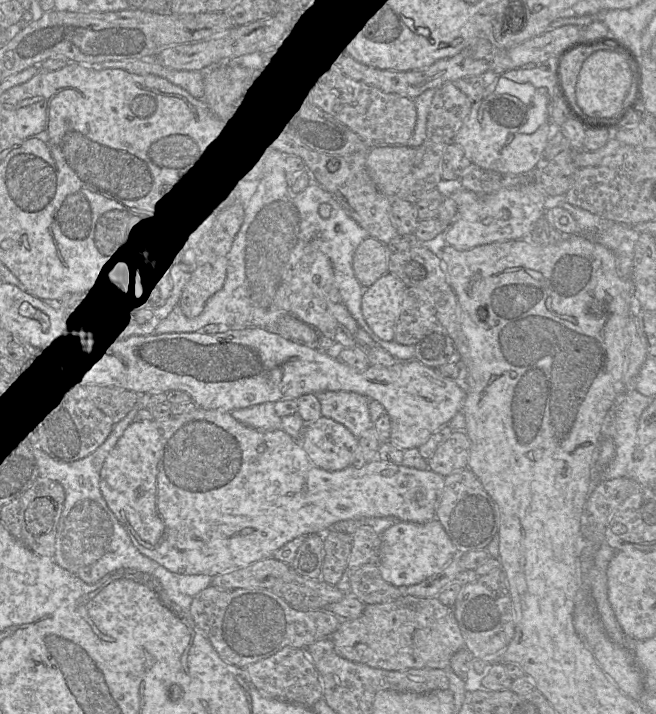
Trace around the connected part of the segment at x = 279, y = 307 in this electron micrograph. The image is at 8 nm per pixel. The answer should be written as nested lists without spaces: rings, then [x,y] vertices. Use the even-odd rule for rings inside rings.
[[[268,150],[268,156],[265,175],[259,182],[256,197],[246,206],[244,222],[228,254],[227,277],[223,288],[194,319],[187,318],[182,309],[176,307],[157,327],[155,334],[199,332],[209,324],[225,325],[230,330],[274,327],[280,318],[289,315],[289,286],[293,270],[306,253],[318,250],[330,260],[342,301],[358,325],[398,362],[413,360],[415,345],[381,340],[362,314],[362,298],[366,288],[355,276],[353,258],[358,246],[369,237],[368,233],[347,214],[331,193],[318,184],[309,185],[300,193],[292,192],[286,178],[287,154]],[[322,204],[331,207],[328,219],[319,214]]]

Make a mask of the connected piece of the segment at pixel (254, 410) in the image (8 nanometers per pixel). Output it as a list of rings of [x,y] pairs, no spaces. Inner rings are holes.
[[[272,402],[235,409],[230,413],[238,422],[260,431],[282,429],[282,418],[276,413]]]

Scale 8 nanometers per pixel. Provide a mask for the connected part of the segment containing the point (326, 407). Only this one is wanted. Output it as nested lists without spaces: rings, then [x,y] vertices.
[[[327,391],[315,395],[321,404],[321,416],[343,424],[357,438],[386,413],[378,401],[355,392]]]

